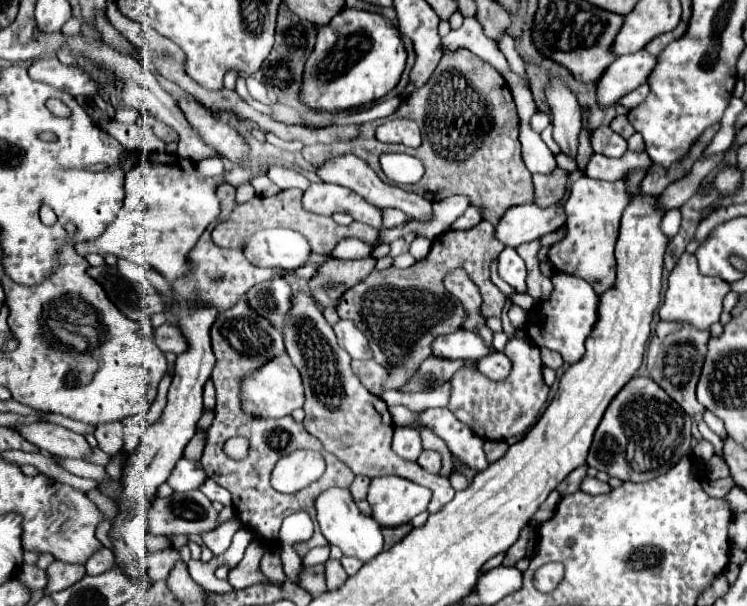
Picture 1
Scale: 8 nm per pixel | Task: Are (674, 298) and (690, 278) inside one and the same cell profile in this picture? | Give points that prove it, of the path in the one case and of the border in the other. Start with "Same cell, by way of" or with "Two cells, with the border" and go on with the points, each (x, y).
Same cell, by way of (676, 285)

